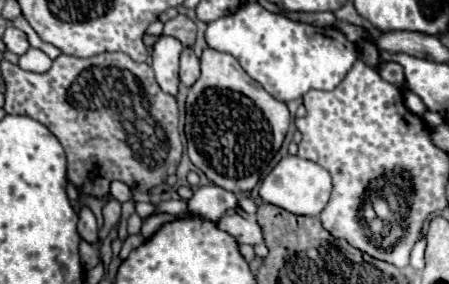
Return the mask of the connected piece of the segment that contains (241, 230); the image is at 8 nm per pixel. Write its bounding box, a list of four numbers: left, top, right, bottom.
[216,215,264,245]

